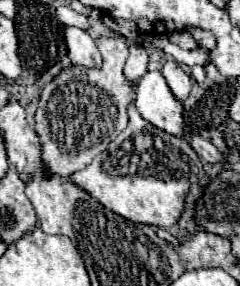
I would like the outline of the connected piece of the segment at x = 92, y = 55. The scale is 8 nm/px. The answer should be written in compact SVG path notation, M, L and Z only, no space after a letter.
M66 27L64 39L66 39L68 57L70 57L72 65L80 65L84 69L96 69L102 65L100 51L98 51L94 39L86 31L76 29L76 27Z

